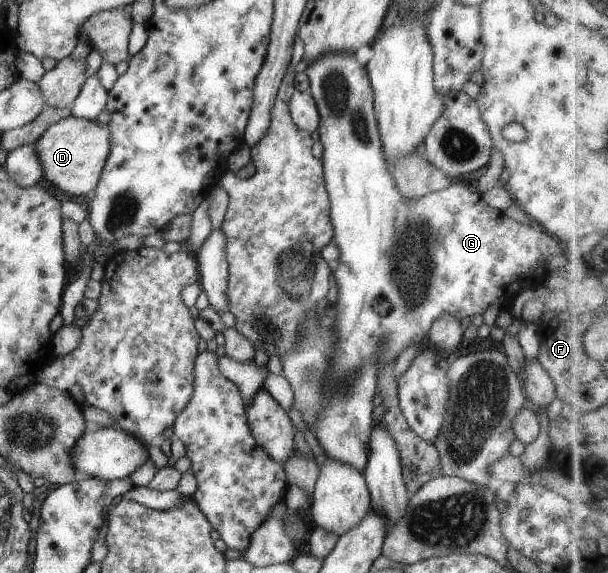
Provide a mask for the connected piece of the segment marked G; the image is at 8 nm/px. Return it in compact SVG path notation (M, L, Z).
M327 53L321 55L317 61L313 61L309 67L304 71L309 79L309 87L307 92L311 95L319 115L319 125L317 132L319 132L319 142L322 146L322 169L323 179L325 183L325 191L328 195L329 201L329 223L333 229L333 238L331 242L339 250L339 257L332 263L331 281L332 288L332 306L333 306L333 327L331 333L335 337L333 341L333 353L327 359L327 369L323 373L323 381L321 381L321 389L323 389L323 397L321 397L321 409L317 415L313 415L313 425L310 431L315 436L319 447L322 449L325 456L336 461L341 461L346 465L351 465L357 471L363 472L365 467L365 456L367 456L367 437L369 437L369 429L372 427L371 413L373 405L371 403L373 395L377 393L377 373L381 373L381 367L387 363L394 363L399 354L409 345L424 344L427 331L433 325L434 320L441 317L441 315L450 315L457 318L459 321L464 317L473 315L482 315L487 307L493 304L499 304L500 312L510 313L511 303L519 293L526 289L537 289L540 287L539 281L545 277L543 271L543 261L549 255L561 255L570 250L582 250L582 247L571 247L563 245L554 236L535 229L537 227L533 224L522 224L513 219L506 217L502 211L497 211L489 207L481 199L481 194L473 191L467 185L459 185L454 180L451 180L449 185L443 189L435 191L434 193L427 193L423 197L417 199L405 199L399 191L397 185L393 181L391 170L385 161L385 153L383 153L383 143L379 137L377 130L377 123L373 109L373 97L371 87L367 81L367 75L363 71L363 67L357 63L354 55L345 55L345 53Z

